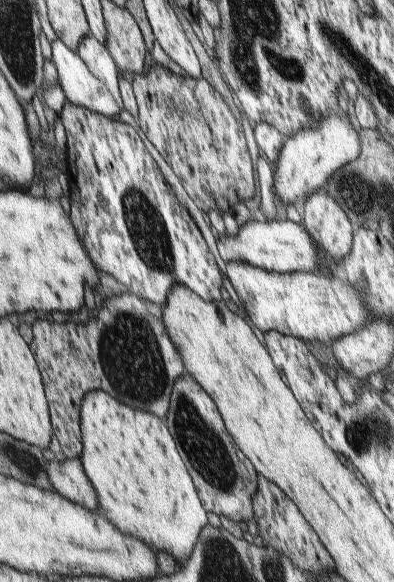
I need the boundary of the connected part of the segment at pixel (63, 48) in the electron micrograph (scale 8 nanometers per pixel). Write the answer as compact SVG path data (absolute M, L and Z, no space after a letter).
M54 42L53 62L59 68L60 85L68 104L87 106L91 110L107 114L112 119L122 112L123 106L115 98L106 82L97 78L78 52L71 50L65 42Z

